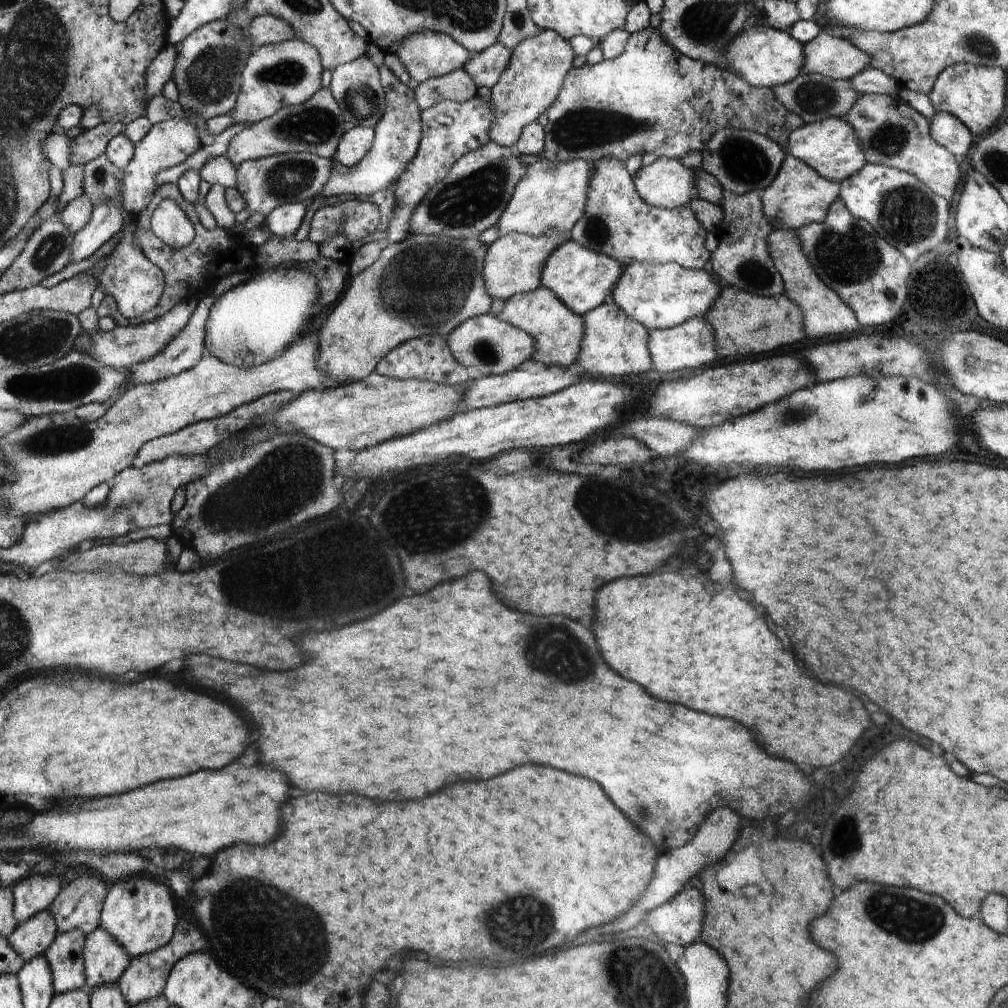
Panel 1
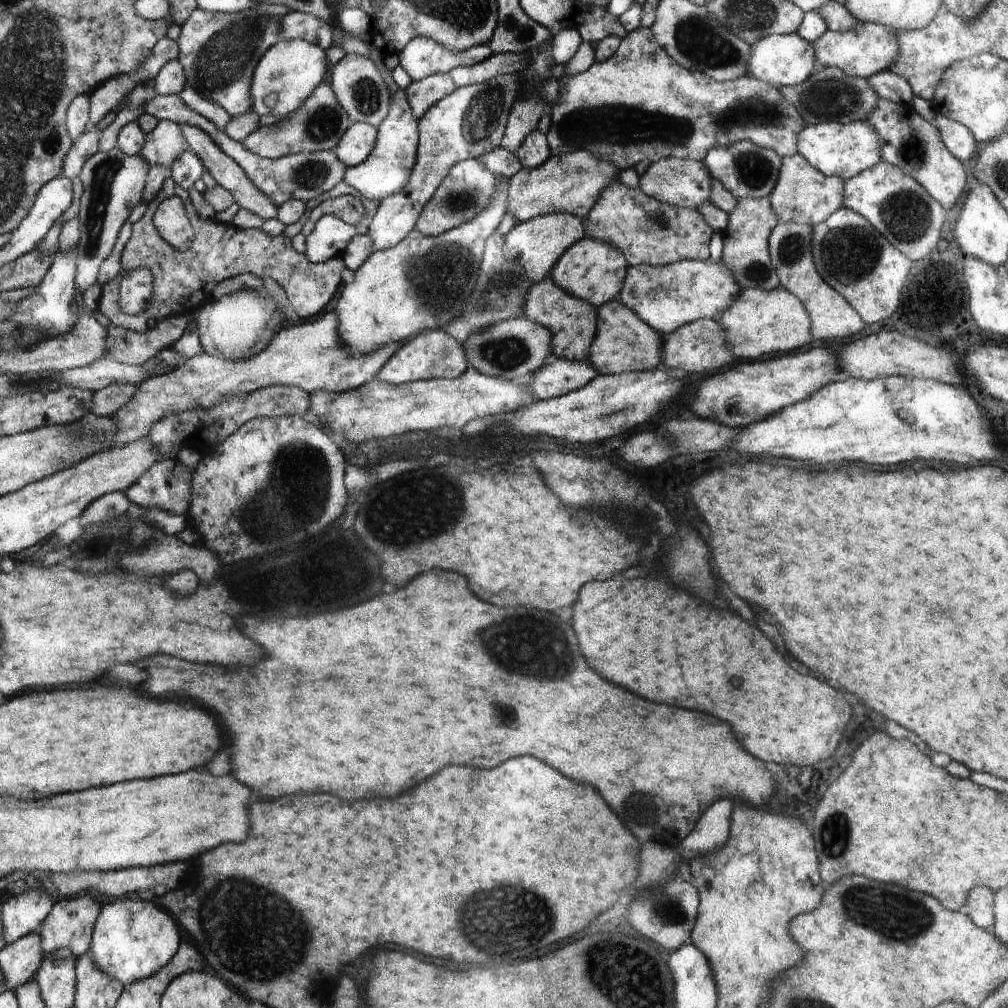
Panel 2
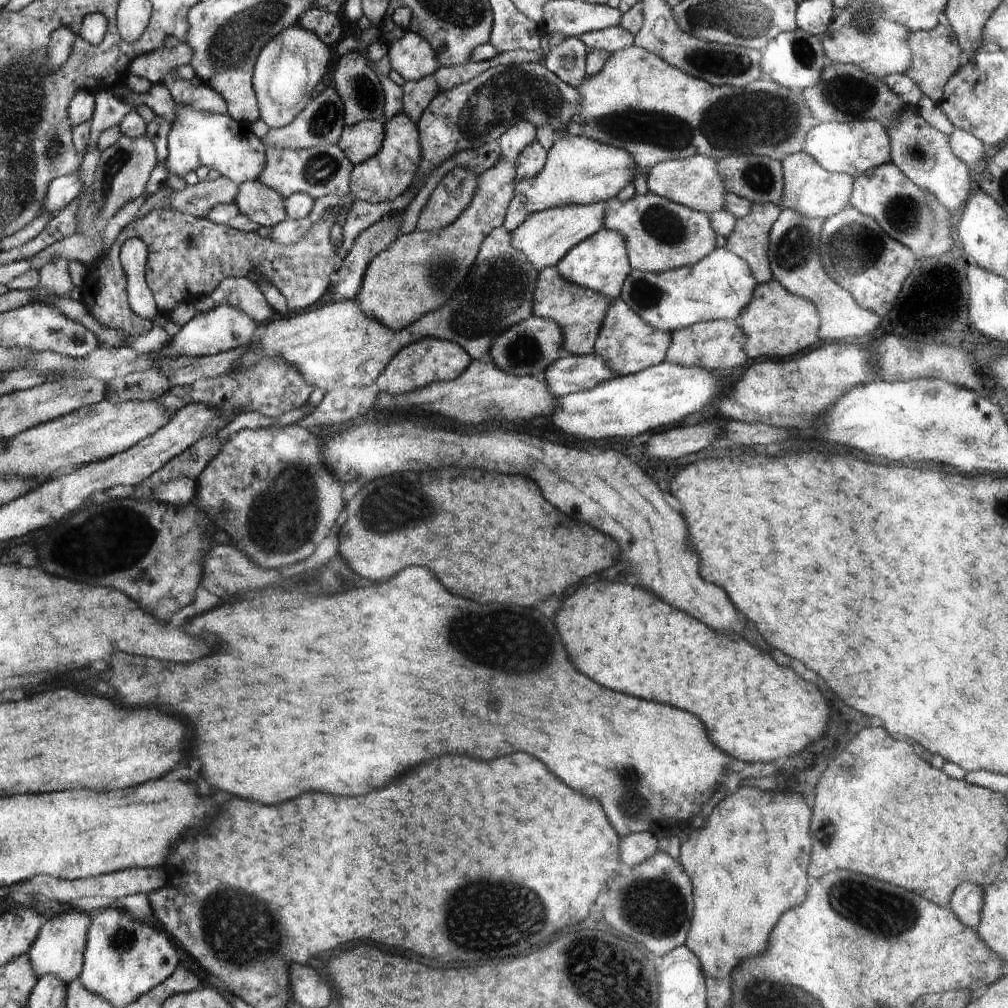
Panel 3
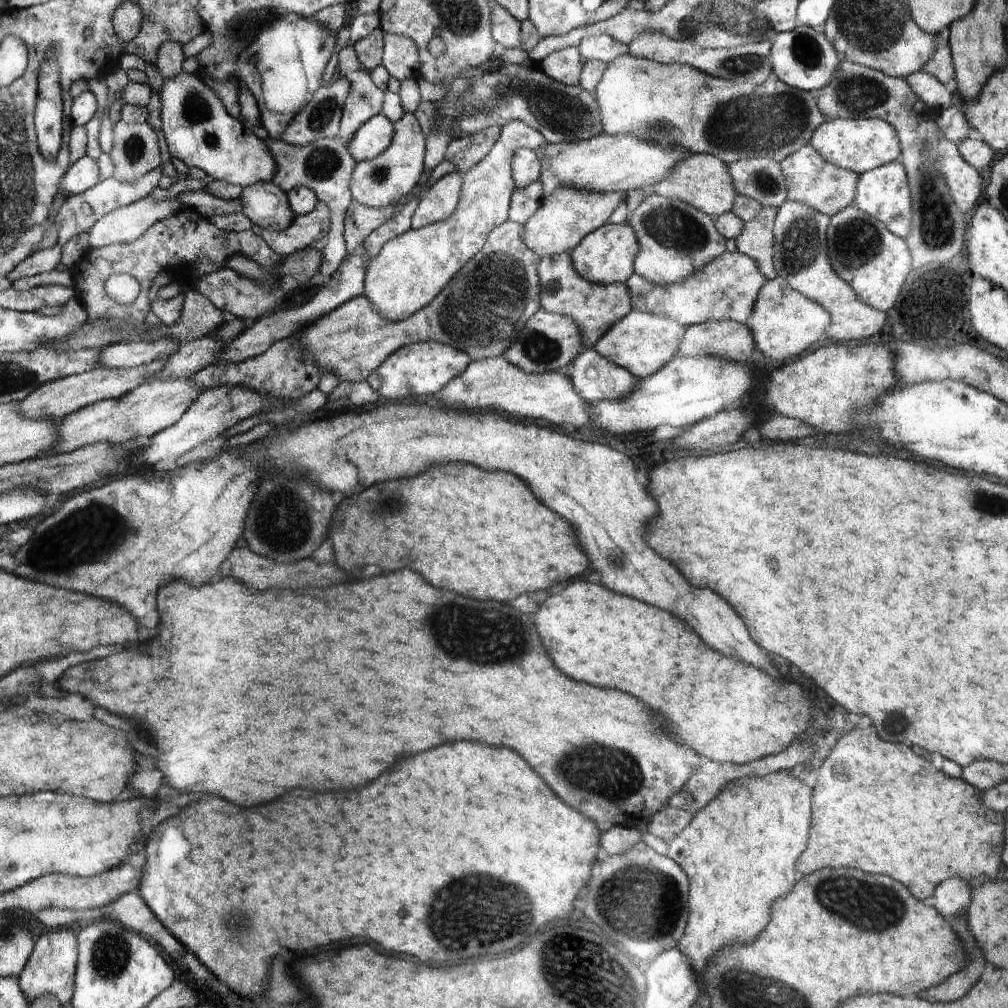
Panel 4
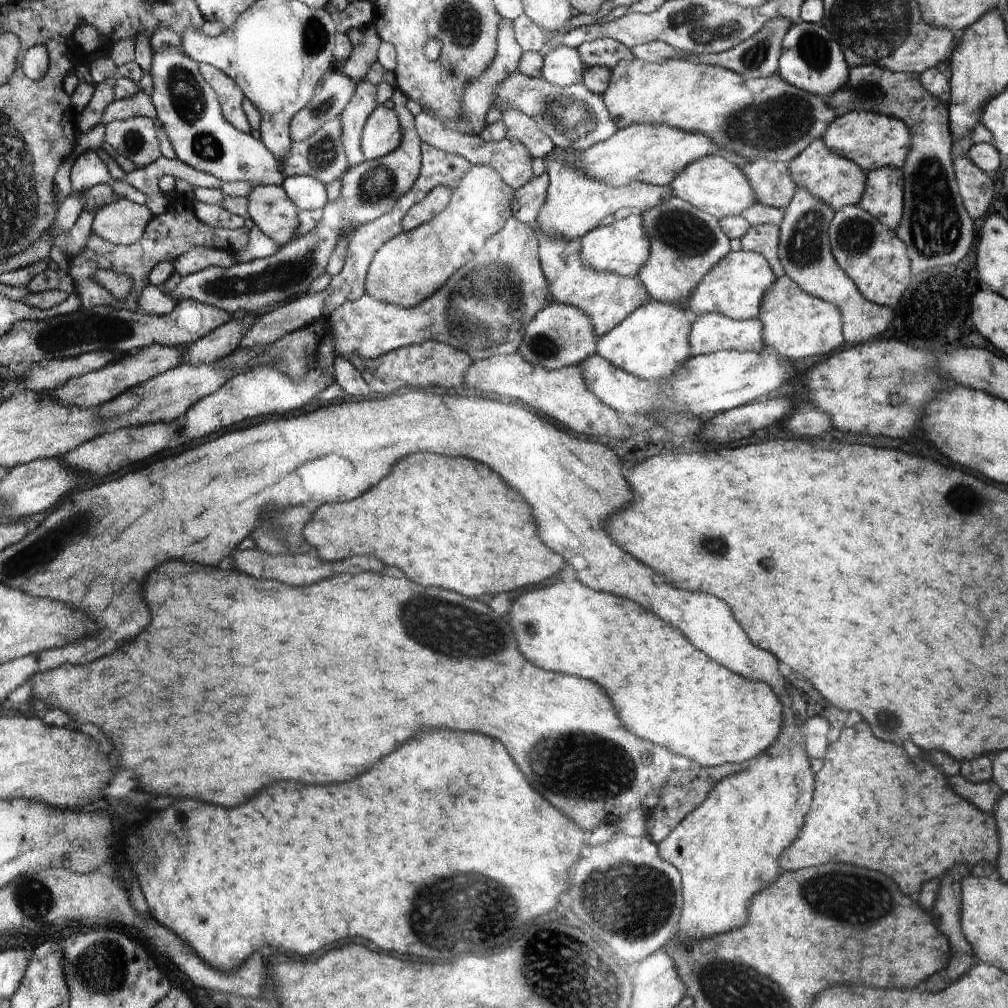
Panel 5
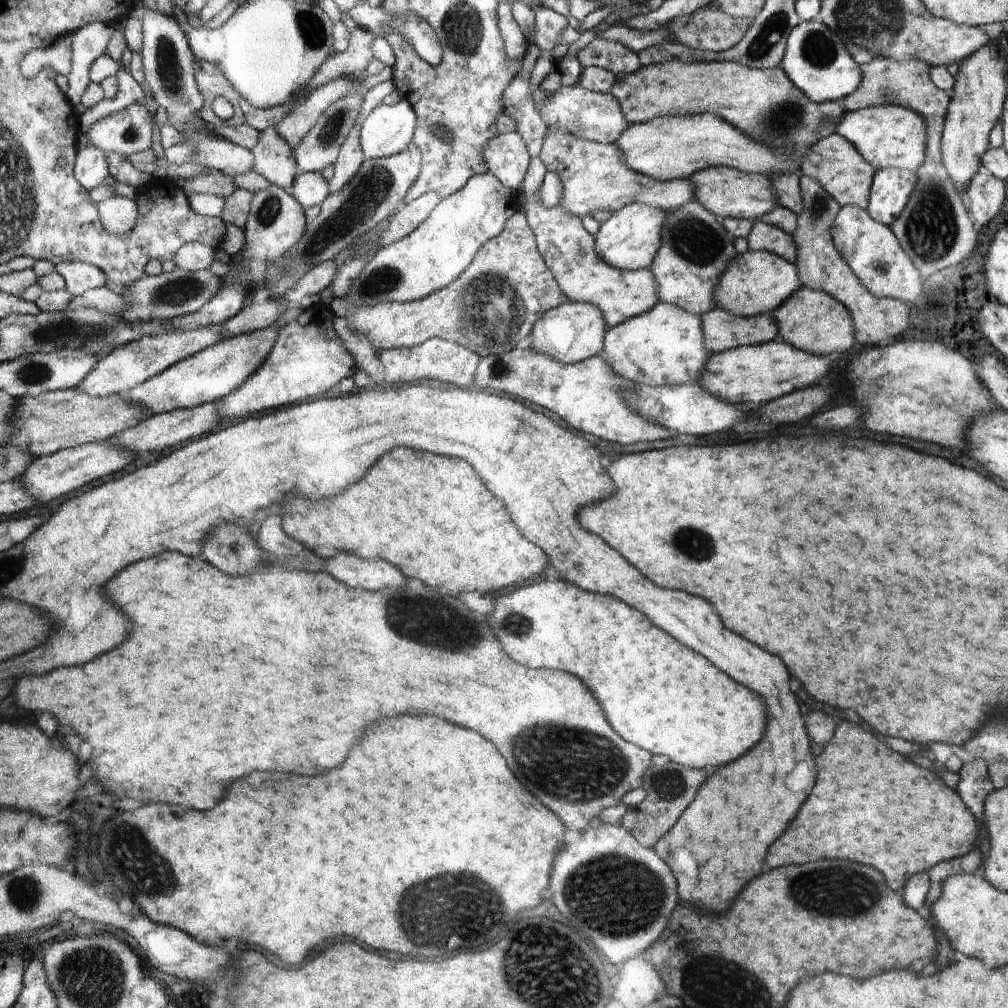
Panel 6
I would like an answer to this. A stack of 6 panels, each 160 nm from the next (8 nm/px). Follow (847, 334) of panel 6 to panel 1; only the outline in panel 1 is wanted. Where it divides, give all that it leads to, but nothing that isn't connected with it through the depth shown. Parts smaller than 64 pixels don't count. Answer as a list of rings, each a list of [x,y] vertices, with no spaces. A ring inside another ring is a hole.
[[[722,283],[722,292],[704,318],[713,326],[715,350],[723,356],[760,356],[800,342],[806,334],[804,310],[786,292],[764,297]]]

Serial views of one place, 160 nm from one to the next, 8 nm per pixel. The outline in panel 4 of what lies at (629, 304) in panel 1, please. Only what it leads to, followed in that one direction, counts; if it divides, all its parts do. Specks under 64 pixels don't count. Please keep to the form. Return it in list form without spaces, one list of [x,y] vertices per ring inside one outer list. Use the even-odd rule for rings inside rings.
[[[737,250],[722,253],[703,269],[690,273],[674,285],[654,284],[636,274],[626,284],[632,295],[632,309],[670,316],[686,328],[710,320],[730,319],[747,324],[767,279],[755,259]]]

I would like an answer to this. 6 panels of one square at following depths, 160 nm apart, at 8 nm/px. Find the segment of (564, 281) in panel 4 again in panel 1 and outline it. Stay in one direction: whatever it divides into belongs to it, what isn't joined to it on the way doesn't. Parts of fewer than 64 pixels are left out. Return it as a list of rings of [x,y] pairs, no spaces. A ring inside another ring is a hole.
[[[540,285],[530,293],[520,293],[507,298],[502,312],[498,313],[497,317],[531,335],[536,342],[536,352],[532,360],[542,362],[547,367],[559,366],[567,369],[573,369],[578,362],[586,332],[584,318],[572,312],[548,287]]]

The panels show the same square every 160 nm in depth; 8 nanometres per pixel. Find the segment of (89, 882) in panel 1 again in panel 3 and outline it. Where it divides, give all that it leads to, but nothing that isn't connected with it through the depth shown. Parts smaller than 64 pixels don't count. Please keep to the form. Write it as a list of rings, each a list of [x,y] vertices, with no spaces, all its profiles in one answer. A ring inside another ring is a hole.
[[[70,909],[48,919],[28,952],[30,964],[37,978],[45,974],[57,974],[64,982],[69,983],[80,976],[91,918],[92,915],[88,915],[84,911]]]

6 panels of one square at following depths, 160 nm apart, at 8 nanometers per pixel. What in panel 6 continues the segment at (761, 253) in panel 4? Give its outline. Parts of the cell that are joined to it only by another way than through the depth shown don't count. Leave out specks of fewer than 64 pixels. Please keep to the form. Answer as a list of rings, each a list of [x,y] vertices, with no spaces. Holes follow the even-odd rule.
[[[759,220],[754,222],[747,236],[747,242],[750,251],[768,251],[780,255],[780,258],[792,264],[797,261],[794,239],[777,226]]]

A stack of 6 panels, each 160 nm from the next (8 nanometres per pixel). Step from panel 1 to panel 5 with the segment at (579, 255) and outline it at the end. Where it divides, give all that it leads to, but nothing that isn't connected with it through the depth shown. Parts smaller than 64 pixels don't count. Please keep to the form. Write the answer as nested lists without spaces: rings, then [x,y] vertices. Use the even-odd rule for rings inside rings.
[[[635,212],[613,224],[592,229],[582,238],[584,264],[598,271],[612,271],[625,277],[636,277],[650,254],[650,240],[643,229],[642,216]]]

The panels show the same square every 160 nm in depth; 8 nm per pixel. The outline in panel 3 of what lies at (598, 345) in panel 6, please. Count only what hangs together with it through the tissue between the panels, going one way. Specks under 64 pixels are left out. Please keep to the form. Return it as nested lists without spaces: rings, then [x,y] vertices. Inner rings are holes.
[[[532,316],[496,337],[486,358],[504,372],[523,377],[541,377],[563,354],[564,330],[552,319]]]

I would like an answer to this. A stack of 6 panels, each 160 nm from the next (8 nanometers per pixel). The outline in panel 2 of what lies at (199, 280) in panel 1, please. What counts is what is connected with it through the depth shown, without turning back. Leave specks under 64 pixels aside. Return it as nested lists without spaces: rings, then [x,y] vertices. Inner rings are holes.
[[[170,176],[164,181],[163,189],[147,204],[142,218],[131,225],[131,237],[121,254],[121,272],[114,281],[101,286],[98,310],[108,316],[108,320],[115,327],[143,333],[150,328],[148,322],[151,319],[157,324],[172,315],[192,316],[206,303],[215,302],[212,291],[218,288],[220,281],[236,275],[253,274],[261,280],[273,278],[287,294],[292,317],[308,320],[306,316],[316,316],[332,300],[342,282],[342,270],[345,267],[346,263],[342,258],[331,258],[325,263],[312,263],[304,253],[294,250],[291,238],[284,234],[270,237],[261,228],[239,229],[218,220],[204,222],[196,212],[187,190]],[[173,196],[183,200],[187,217],[193,226],[194,238],[190,248],[186,250],[178,250],[168,244],[153,223],[156,207],[165,198]],[[138,267],[148,267],[154,275],[153,304],[143,313],[130,316],[119,305],[119,286],[121,276],[128,269]]]

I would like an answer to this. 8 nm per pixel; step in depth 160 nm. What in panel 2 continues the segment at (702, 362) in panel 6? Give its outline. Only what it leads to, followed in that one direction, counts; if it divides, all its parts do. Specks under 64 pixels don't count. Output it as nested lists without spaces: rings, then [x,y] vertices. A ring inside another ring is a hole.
[[[620,300],[607,302],[598,308],[599,328],[591,346],[590,362],[598,375],[619,375],[633,370],[652,370],[662,362],[661,334],[648,326],[639,315]]]

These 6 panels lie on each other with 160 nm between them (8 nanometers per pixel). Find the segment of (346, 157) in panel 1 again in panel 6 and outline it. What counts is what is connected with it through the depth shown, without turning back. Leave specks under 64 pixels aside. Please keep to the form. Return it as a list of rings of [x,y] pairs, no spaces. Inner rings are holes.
[[[402,99],[393,106],[380,103],[370,114],[359,128],[359,141],[363,155],[366,159],[388,158],[392,155],[403,153],[414,143],[414,134],[418,115],[411,103]]]

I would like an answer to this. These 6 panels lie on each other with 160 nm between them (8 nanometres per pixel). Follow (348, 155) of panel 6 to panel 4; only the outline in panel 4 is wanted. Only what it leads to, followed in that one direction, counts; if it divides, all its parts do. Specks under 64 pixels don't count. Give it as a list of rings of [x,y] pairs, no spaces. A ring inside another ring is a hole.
[[[344,47],[338,54],[336,73],[348,78],[351,93],[343,108],[342,121],[339,123],[337,138],[344,144],[352,142],[352,136],[376,114],[382,113],[382,90],[375,86],[374,80],[362,70],[355,48]]]

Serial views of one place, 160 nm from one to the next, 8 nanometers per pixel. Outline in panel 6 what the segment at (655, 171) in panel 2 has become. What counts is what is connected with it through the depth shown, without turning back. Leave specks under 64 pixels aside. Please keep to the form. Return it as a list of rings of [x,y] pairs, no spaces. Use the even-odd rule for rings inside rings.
[[[713,166],[694,174],[690,179],[695,187],[695,200],[720,218],[748,219],[754,222],[768,214],[778,204],[774,184],[765,174],[745,173],[744,171]]]

